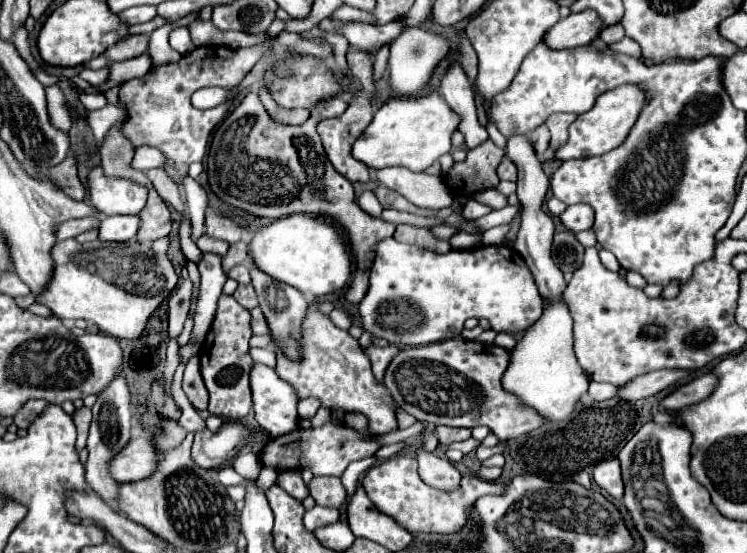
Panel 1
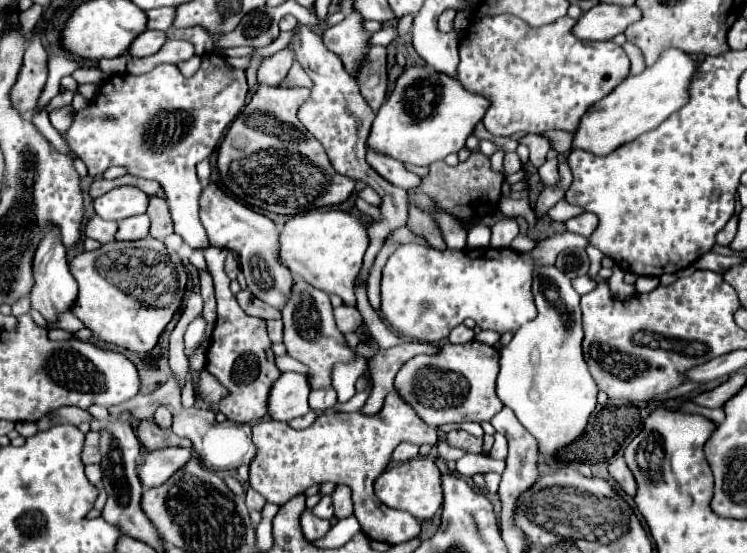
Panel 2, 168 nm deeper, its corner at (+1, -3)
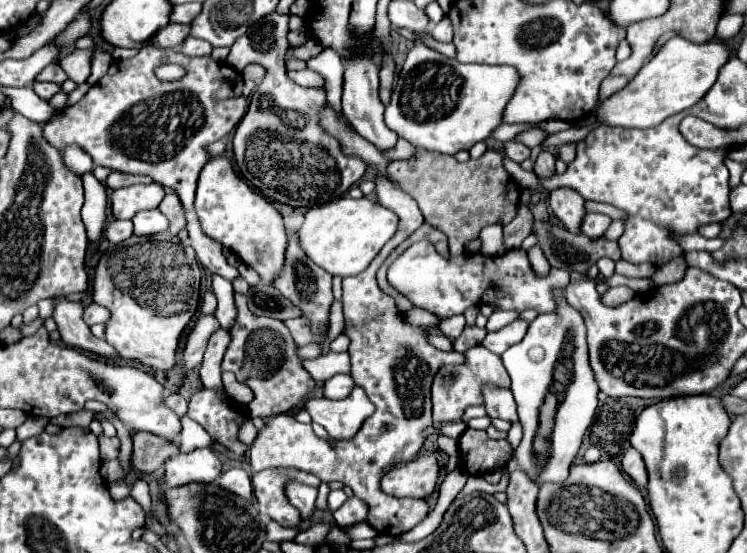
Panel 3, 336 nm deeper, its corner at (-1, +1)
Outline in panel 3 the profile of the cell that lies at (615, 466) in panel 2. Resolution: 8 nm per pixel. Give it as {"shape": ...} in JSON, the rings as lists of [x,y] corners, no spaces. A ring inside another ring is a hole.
{"shape":[[[630,448],[630,450],[624,454],[624,458],[622,458],[622,470],[624,470],[640,488],[644,488],[644,486],[648,484],[648,472],[646,472],[644,460],[642,460],[642,456],[640,456],[634,448]]]}

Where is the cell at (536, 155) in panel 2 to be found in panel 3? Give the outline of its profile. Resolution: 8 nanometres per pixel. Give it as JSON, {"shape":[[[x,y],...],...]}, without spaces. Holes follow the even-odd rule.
{"shape":[[[540,152],[538,160],[534,162],[534,174],[538,178],[550,178],[556,174],[556,168],[554,168],[554,156],[550,152]]]}

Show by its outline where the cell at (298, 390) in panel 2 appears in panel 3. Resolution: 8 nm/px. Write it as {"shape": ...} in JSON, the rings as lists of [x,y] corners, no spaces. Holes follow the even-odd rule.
{"shape":[[[356,386],[352,394],[344,400],[328,400],[328,398],[308,398],[304,402],[304,410],[310,412],[312,420],[326,428],[326,432],[336,440],[352,440],[360,430],[362,422],[372,414],[374,406]]]}

